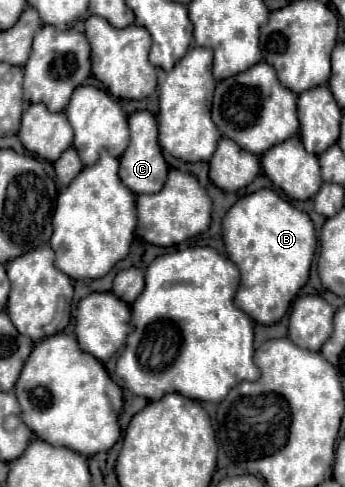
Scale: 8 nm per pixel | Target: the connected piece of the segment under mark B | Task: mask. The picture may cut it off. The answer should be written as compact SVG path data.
M259 189L241 197L223 219L227 257L241 271L235 303L257 323L273 325L283 319L291 301L309 279L317 247L313 221L273 189Z

